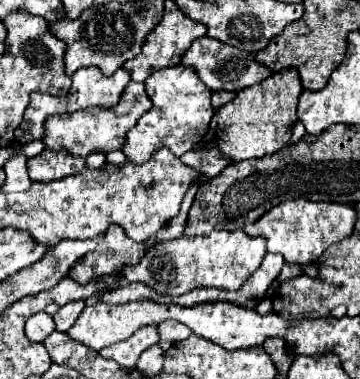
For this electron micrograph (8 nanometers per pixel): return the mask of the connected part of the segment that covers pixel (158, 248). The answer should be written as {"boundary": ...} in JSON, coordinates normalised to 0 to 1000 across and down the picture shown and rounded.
{"boundary":[[[672,604],[644,615],[589,609],[572,625],[494,625],[422,646],[383,699],[339,710],[339,731],[361,747],[400,747],[444,778],[494,784],[544,757],[600,757],[622,768],[656,768],[678,741],[722,704],[739,673],[739,636],[728,625],[694,625]]]}

